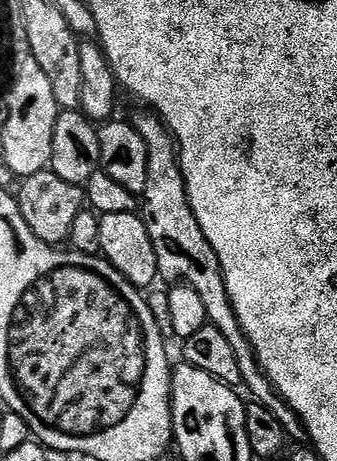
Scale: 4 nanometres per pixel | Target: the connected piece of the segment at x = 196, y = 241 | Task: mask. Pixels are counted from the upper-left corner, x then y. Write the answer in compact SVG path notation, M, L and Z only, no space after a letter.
M140 111L144 112L138 113L134 118L131 117L130 123L133 130L142 138L142 142L146 144L148 151L146 186L142 193L142 215L146 230L150 234L150 242L154 246L159 279L169 280L167 283L172 286L187 286L190 290L194 290L194 294L198 294L198 298L202 298L202 303L206 306L208 323L222 330L226 342L234 346L234 358L238 358L240 379L243 387L245 389L248 387L248 392L252 395L251 399L255 403L266 406L266 410L270 410L270 414L274 414L274 418L282 422L284 435L289 441L303 441L306 436L304 425L301 424L296 411L283 400L276 391L276 387L268 381L268 375L263 372L256 361L256 352L250 346L234 314L234 306L228 297L218 258L210 242L206 242L206 234L202 234L202 226L198 226L198 218L194 218L194 210L188 201L172 133L168 131L168 127L155 112Z

